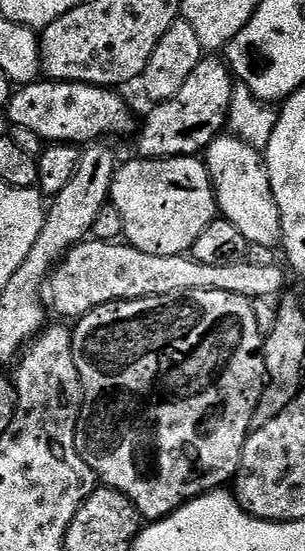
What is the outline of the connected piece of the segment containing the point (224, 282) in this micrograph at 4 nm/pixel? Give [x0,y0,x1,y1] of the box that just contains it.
[49,238,288,322]

